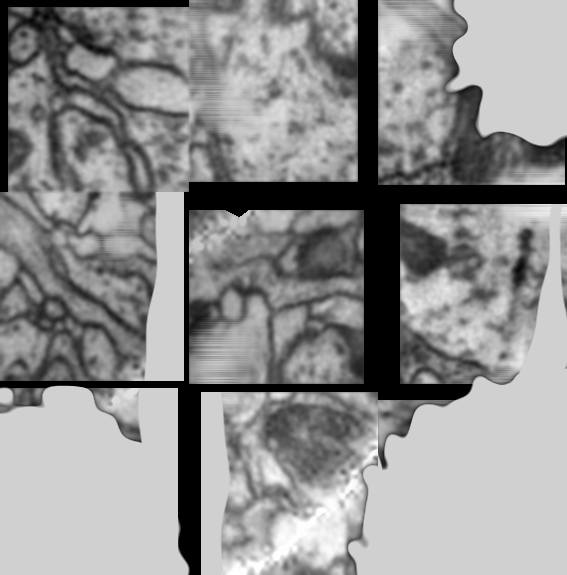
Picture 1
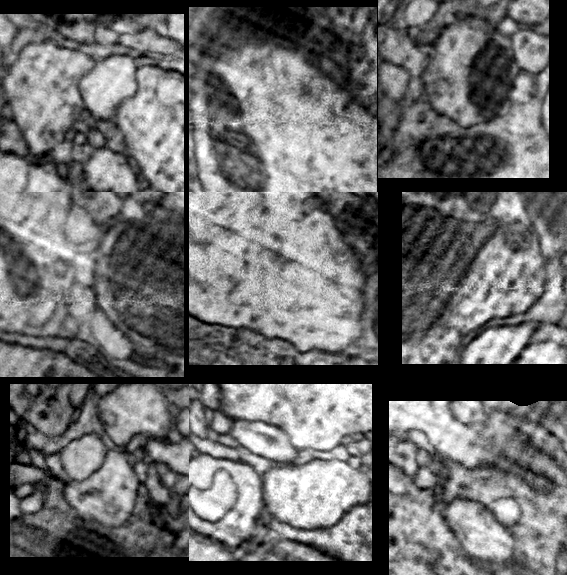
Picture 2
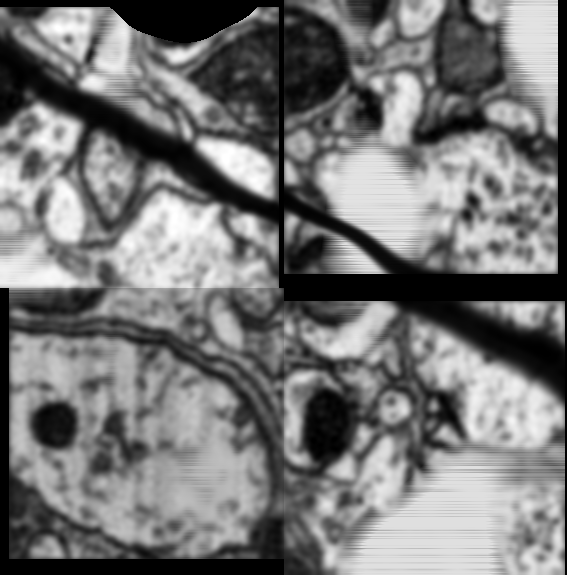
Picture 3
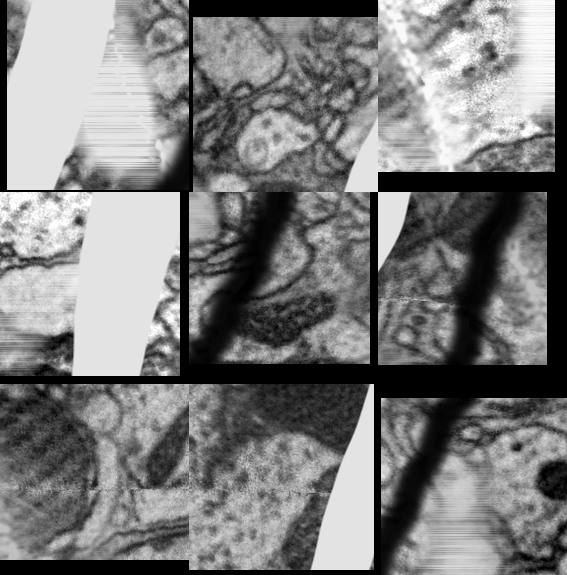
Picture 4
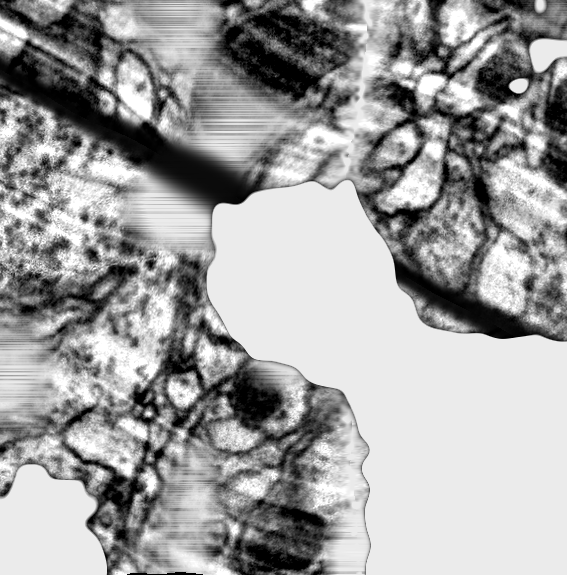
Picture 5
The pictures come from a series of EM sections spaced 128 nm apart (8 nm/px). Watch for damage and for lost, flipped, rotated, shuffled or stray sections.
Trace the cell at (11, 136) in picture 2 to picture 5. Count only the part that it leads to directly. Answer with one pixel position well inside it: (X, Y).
(511, 134)

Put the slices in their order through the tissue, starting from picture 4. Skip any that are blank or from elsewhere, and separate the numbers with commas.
4, 2, 1, 3, 5

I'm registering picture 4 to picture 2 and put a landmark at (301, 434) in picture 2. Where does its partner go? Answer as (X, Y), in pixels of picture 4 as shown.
(45, 243)

